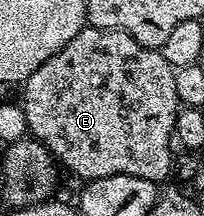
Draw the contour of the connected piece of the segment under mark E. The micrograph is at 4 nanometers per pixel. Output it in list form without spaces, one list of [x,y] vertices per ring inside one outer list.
[[[86,26],[67,45],[63,46],[54,56],[48,58],[38,69],[28,77],[21,85],[22,88],[22,109],[25,127],[33,139],[38,140],[46,147],[55,160],[63,169],[75,172],[79,181],[85,182],[96,178],[108,178],[112,174],[132,174],[136,178],[148,178],[155,182],[166,182],[172,176],[172,169],[176,164],[176,156],[169,149],[169,139],[174,135],[176,126],[176,114],[180,107],[176,98],[175,68],[163,58],[161,51],[148,46],[140,46],[136,38],[132,38],[127,32],[121,32],[115,28],[91,28]]]

